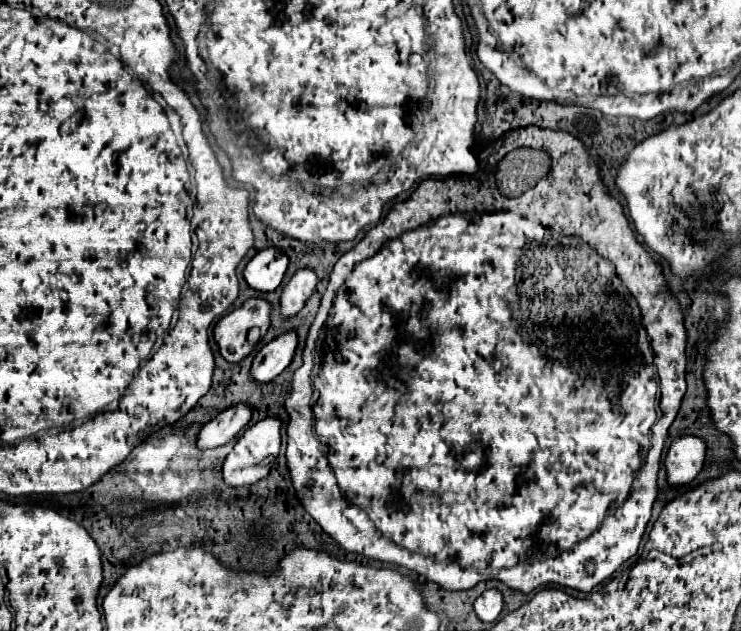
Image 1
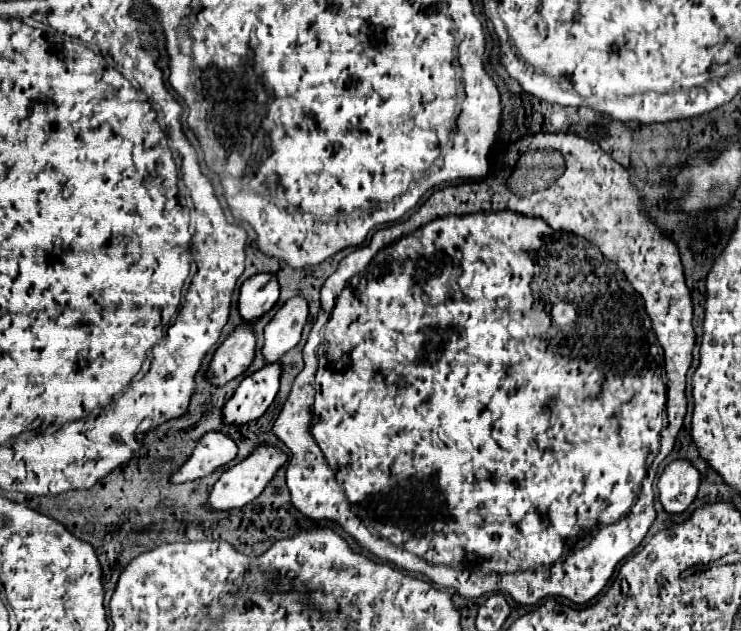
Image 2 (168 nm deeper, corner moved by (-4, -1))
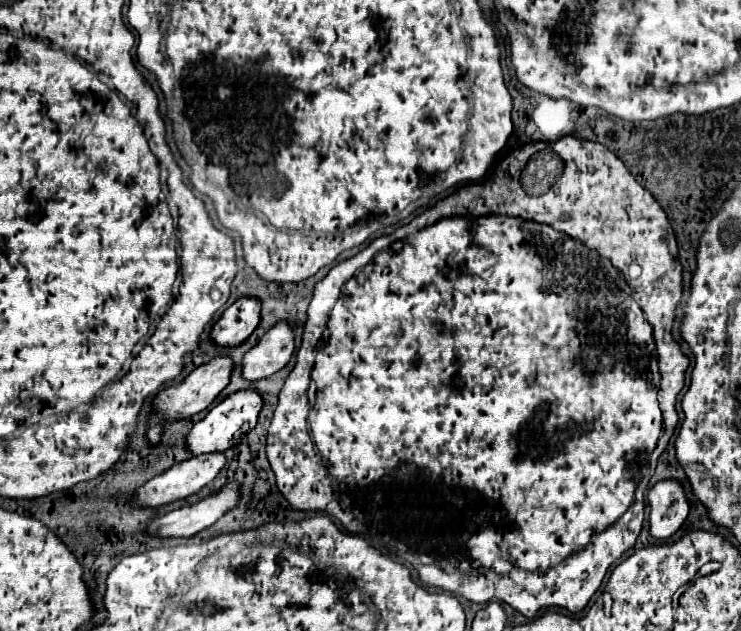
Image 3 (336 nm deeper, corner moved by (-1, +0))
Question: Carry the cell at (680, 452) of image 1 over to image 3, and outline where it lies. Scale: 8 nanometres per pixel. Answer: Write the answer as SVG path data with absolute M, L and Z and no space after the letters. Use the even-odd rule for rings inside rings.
M678 480L656 482L648 494L650 502L650 534L654 538L670 538L686 520L690 504L684 486Z

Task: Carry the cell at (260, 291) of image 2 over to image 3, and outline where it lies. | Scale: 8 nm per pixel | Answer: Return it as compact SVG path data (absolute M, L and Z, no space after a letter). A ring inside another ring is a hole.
M252 296L238 298L228 306L212 328L212 340L220 346L242 344L260 324L260 300Z

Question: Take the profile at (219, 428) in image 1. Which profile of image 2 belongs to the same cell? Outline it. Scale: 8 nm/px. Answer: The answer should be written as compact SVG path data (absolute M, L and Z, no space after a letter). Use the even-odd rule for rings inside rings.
M211 431L203 435L193 451L193 455L169 477L171 483L187 483L187 481L197 481L219 467L227 465L231 459L237 455L237 445L235 441L221 431Z

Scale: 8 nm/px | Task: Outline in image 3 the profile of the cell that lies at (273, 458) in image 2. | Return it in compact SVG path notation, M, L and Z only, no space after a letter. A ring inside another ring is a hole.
M228 482L226 486L222 486L220 492L210 494L196 504L186 504L178 510L172 510L172 512L156 518L148 526L148 532L154 536L160 536L160 538L170 538L170 536L190 538L190 536L210 528L228 510L236 508L242 498L240 488L242 488L240 482Z

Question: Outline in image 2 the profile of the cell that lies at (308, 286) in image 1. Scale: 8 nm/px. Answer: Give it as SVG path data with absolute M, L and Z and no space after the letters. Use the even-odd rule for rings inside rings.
M303 297L289 299L265 327L263 357L265 363L281 361L281 357L291 351L299 339L303 325L307 321L307 301Z

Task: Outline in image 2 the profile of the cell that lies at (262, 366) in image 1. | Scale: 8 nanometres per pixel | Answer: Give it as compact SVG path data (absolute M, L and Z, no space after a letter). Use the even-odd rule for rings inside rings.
M273 363L245 377L233 397L223 405L223 423L243 427L259 419L279 391L279 375L281 367Z

